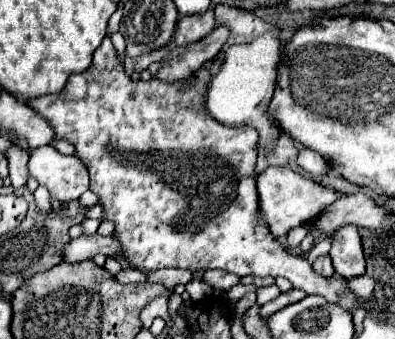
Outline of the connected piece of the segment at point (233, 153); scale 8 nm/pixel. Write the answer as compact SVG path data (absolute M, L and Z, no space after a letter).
M106 37L102 41L102 45L94 51L94 61L92 65L82 71L82 73L74 73L70 75L66 87L56 93L56 95L42 95L42 97L36 97L32 101L28 101L28 105L36 111L36 113L42 113L42 117L46 117L46 121L50 121L52 129L56 131L56 137L58 139L66 139L70 141L74 147L76 147L76 153L78 157L86 163L88 171L90 171L90 189L94 193L100 195L100 205L104 207L104 221L114 221L116 223L116 231L114 231L114 237L118 237L122 241L122 247L124 247L124 257L138 269L144 269L144 271L156 271L156 269L162 269L162 267L178 267L178 269L190 269L190 271L198 271L198 269L224 269L224 271L230 271L230 273L236 273L240 277L244 275L256 275L256 277L286 277L296 289L302 289L306 291L308 295L320 295L324 297L326 301L330 303L336 303L340 305L342 309L346 311L352 311L356 305L358 305L358 299L356 295L348 289L346 285L346 279L342 279L340 275L332 275L332 277L322 277L318 275L312 265L308 263L306 257L302 255L292 255L284 249L284 245L272 237L270 233L270 227L268 223L262 219L260 215L260 205L258 205L258 191L256 191L256 155L258 155L258 131L252 129L252 127L226 127L218 121L214 121L214 117L210 117L208 109L206 109L206 89L208 89L208 83L210 83L210 73L206 67L198 69L196 73L196 81L190 89L182 91L182 85L184 81L176 83L176 85L166 85L158 79L150 79L148 83L144 81L132 81L124 69L122 69L122 63L118 61L118 53L114 51L112 47L112 41L110 37Z

